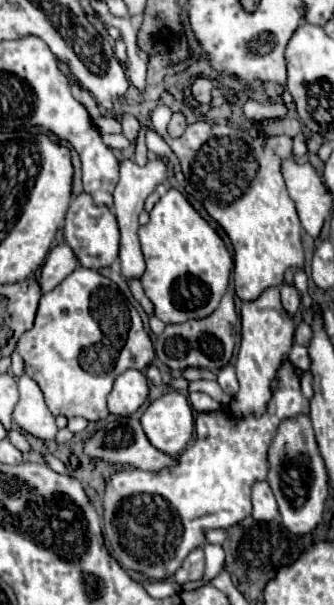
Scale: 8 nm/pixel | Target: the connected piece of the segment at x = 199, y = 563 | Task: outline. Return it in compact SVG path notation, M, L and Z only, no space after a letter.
M193 549L183 565L177 569L175 573L175 581L179 585L183 585L185 581L195 581L195 579L201 579L205 573L205 557L203 557L203 549Z

